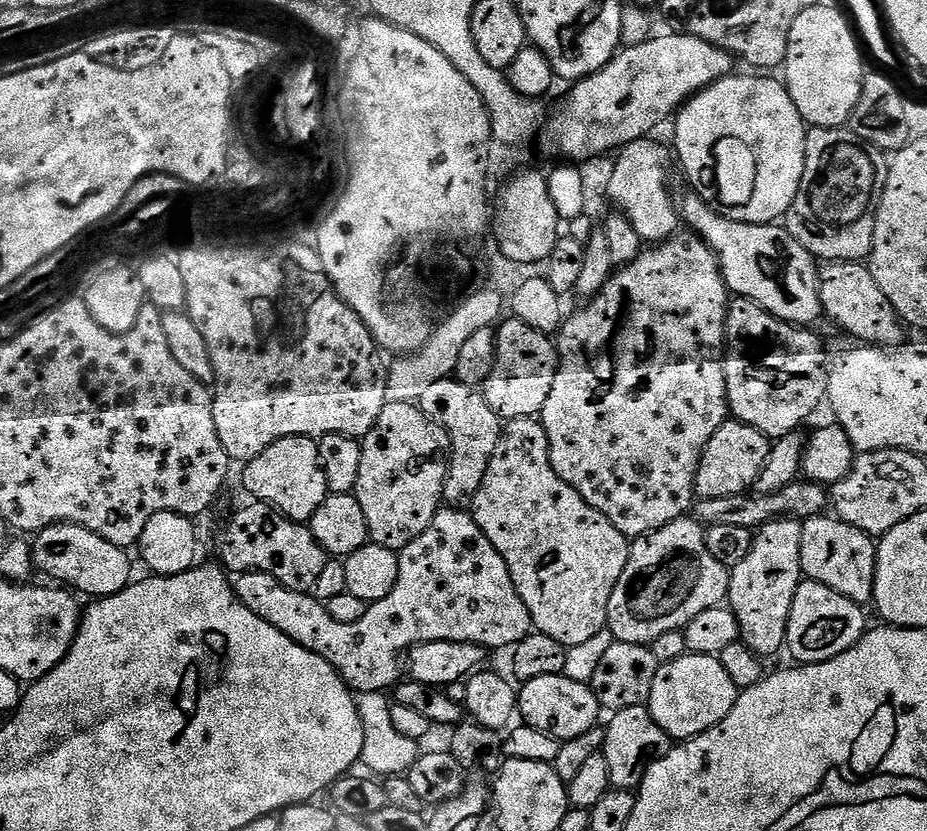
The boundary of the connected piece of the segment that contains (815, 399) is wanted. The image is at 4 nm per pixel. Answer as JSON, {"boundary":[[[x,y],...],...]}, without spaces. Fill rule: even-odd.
{"boundary":[[[736,298],[729,303],[728,319],[726,321],[726,355],[724,358],[724,373],[726,374],[726,390],[728,391],[728,411],[737,420],[744,424],[749,424],[754,430],[758,430],[763,436],[769,438],[779,438],[797,431],[812,416],[812,411],[821,403],[825,403],[828,394],[828,374],[829,369],[824,368],[824,356],[820,353],[820,340],[807,327],[797,327],[795,324],[788,324],[786,321],[779,320],[763,309],[762,306],[755,304],[752,300]]]}

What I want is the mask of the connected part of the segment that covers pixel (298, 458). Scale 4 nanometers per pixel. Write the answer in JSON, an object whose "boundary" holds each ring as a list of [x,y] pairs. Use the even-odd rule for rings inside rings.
{"boundary":[[[311,436],[282,438],[274,446],[266,446],[258,458],[247,461],[243,468],[244,488],[252,495],[251,499],[275,508],[288,520],[311,521],[318,506],[330,495],[320,461],[320,446]]]}

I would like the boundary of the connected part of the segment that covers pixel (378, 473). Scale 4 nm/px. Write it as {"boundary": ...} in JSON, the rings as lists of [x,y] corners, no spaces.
{"boundary":[[[387,403],[360,449],[362,466],[358,466],[354,495],[366,514],[369,541],[399,553],[424,533],[442,507],[450,438],[416,404]]]}

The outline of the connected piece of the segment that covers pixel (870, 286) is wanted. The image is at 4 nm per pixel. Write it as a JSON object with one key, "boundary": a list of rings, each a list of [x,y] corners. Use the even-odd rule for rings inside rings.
{"boundary":[[[863,263],[832,264],[819,269],[819,288],[823,315],[832,319],[844,332],[853,336],[853,341],[864,346],[895,349],[904,340],[905,325],[897,316],[890,298],[882,294],[878,282],[874,282],[872,271]]]}

